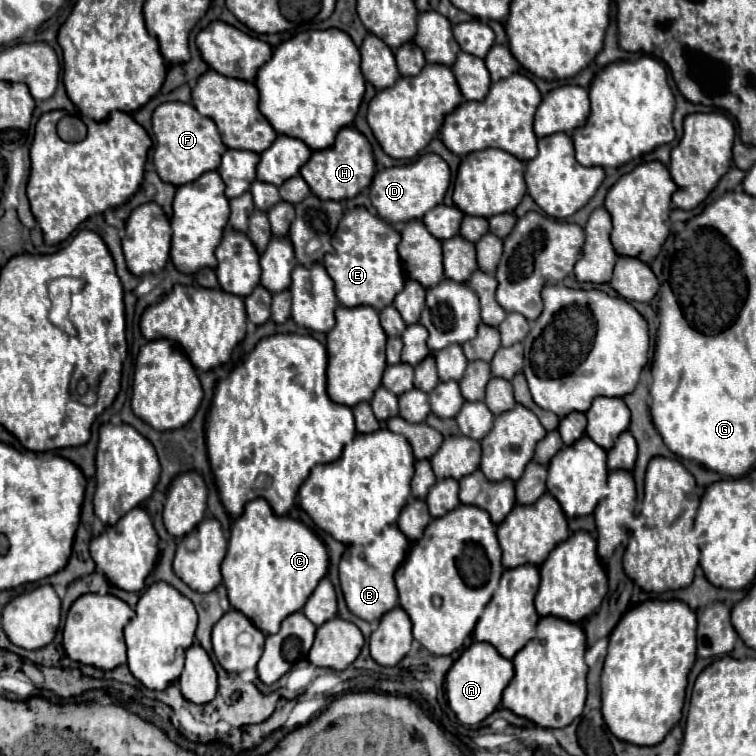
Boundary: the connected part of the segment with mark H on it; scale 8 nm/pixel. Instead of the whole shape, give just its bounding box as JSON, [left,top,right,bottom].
[300,127,374,201]

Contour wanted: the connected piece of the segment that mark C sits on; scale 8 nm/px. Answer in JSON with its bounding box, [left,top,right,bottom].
[222,499,328,635]

